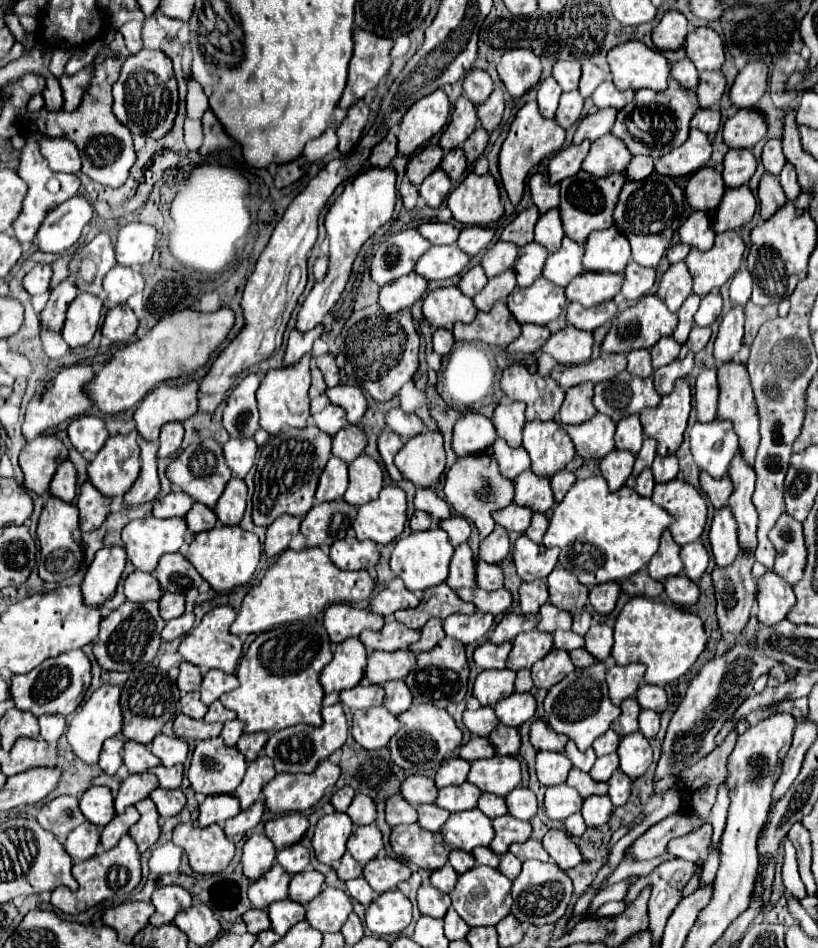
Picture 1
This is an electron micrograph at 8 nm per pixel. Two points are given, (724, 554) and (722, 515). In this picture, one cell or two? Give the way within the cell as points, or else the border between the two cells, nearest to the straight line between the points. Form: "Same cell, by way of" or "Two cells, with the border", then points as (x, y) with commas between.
Same cell, by way of (719, 550), (728, 528)

